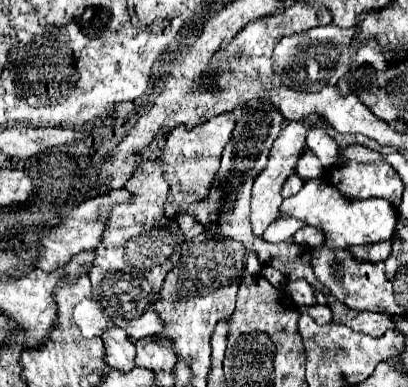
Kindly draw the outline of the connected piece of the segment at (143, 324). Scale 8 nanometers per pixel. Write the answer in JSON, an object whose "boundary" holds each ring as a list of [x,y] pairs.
{"boundary":[[[152,310],[146,312],[144,316],[140,316],[140,318],[136,318],[136,320],[116,318],[114,324],[120,326],[122,330],[126,330],[126,334],[128,334],[130,340],[140,340],[140,338],[152,336],[152,334],[156,334],[158,330],[162,330],[162,322],[160,322],[158,314],[154,314]]]}

